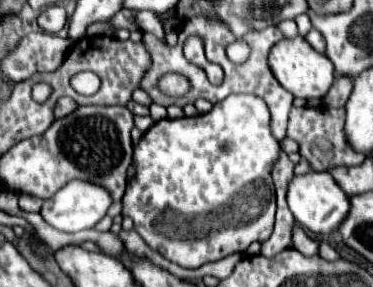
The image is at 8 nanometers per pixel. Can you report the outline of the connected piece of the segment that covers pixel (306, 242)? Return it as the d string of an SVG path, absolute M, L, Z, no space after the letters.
M299 226L293 232L293 248L299 250L303 256L319 256L319 242L311 240Z

